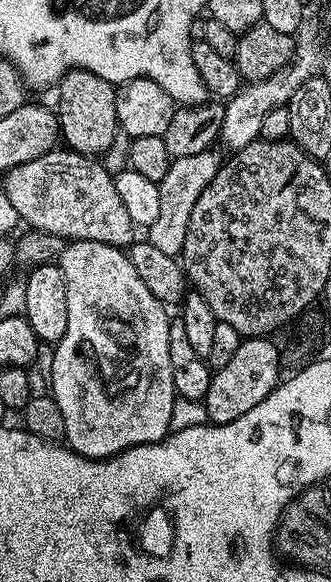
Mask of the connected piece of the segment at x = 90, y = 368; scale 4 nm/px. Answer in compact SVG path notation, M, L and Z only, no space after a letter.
M76 239L68 242L67 247L57 256L59 268L65 277L65 302L69 308L69 321L65 325L65 333L54 344L51 355L51 388L49 394L55 400L57 409L61 409L63 422L63 439L70 450L75 451L85 459L107 459L110 455L121 453L137 445L159 443L167 438L171 431L169 417L173 413L173 405L177 398L173 385L173 365L169 365L169 325L171 319L163 306L164 300L146 287L145 282L138 276L128 256L118 246L110 243L98 243L92 239Z

